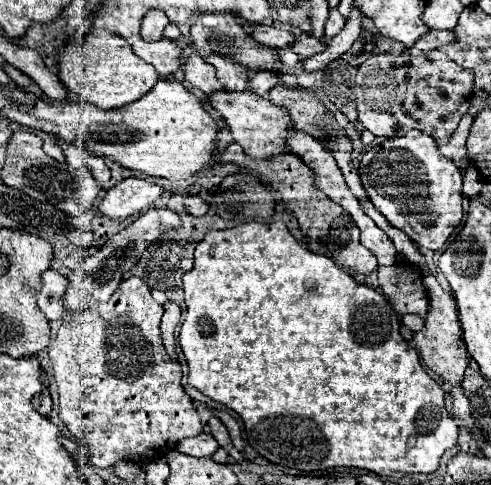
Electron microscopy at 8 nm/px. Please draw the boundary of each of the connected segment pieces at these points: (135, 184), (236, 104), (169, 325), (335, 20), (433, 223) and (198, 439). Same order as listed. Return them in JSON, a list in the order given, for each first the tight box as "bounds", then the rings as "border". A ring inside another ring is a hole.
[{"bounds":[96,178,162,220],"border":[[[126,178],[114,188],[106,190],[96,212],[110,220],[126,220],[130,216],[146,212],[156,202],[160,192],[162,188],[156,184],[150,184],[146,180]]]},{"bounds":[210,92,294,158],"border":[[[240,92],[240,94],[212,94],[210,104],[222,114],[226,120],[234,140],[242,146],[242,150],[252,158],[270,158],[282,152],[292,152],[288,146],[288,138],[294,134],[292,118],[288,108],[272,104],[268,98],[262,98],[254,92]]]},{"bounds":[162,302,180,358],"border":[[[166,302],[164,304],[164,316],[162,316],[162,338],[164,338],[164,346],[166,352],[176,358],[176,338],[174,338],[174,328],[180,322],[180,306],[176,302]]]},{"bounds":[326,10,346,38],"border":[[[330,10],[330,16],[326,20],[326,38],[336,36],[344,28],[344,24],[346,24],[344,16],[338,10]]]},{"bounds":[358,130,462,250],"border":[[[420,130],[384,140],[364,152],[358,174],[378,212],[422,248],[440,250],[462,220],[462,174],[450,158],[440,154],[434,138]]]},{"bounds":[178,432,218,458],"border":[[[202,432],[202,434],[198,434],[198,436],[180,440],[178,450],[180,450],[182,454],[188,454],[188,456],[204,458],[204,456],[212,456],[212,454],[218,450],[218,442],[214,440],[212,434]]]}]

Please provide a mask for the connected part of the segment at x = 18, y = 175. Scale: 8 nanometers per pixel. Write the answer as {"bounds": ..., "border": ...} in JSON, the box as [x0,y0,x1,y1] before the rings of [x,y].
{"bounds":[2,130,102,216],"border":[[[24,130],[14,132],[6,146],[6,152],[8,152],[8,156],[6,156],[6,164],[2,168],[4,184],[20,188],[30,198],[48,202],[72,216],[80,216],[94,206],[94,200],[98,198],[98,194],[102,190],[100,184],[92,178],[92,174],[86,168],[74,168],[70,164],[60,164],[60,162],[52,160],[50,156],[46,156],[42,150],[42,138],[38,134],[30,134]]]}

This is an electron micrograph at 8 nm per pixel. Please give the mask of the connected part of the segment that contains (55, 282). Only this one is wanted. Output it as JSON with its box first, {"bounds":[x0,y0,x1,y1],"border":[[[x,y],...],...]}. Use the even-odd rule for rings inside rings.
{"bounds":[38,270,68,320],"border":[[[46,270],[42,274],[42,288],[38,292],[38,306],[46,314],[48,320],[60,320],[64,314],[62,308],[62,296],[68,288],[66,276],[62,276],[56,270]]]}

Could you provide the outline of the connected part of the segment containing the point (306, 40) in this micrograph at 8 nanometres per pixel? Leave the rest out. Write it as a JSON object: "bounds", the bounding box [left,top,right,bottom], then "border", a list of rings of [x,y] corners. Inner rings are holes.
{"bounds":[294,34,326,58],"border":[[[302,34],[298,44],[294,44],[294,52],[300,54],[302,58],[308,58],[312,54],[320,54],[324,48],[326,48],[324,40],[316,40],[314,36],[308,36],[308,34]]]}

